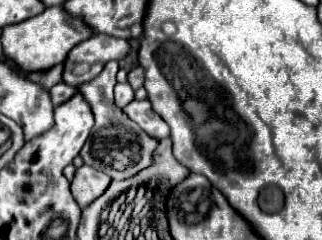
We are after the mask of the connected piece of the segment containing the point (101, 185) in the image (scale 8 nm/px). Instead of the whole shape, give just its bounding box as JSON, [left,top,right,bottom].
[72,166,110,208]

